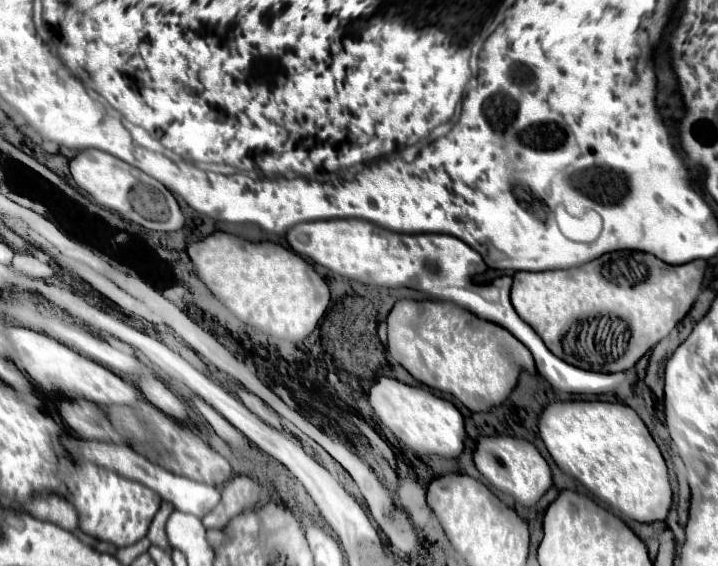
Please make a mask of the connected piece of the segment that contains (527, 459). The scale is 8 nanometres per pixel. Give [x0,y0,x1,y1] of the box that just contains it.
[473,437,551,507]

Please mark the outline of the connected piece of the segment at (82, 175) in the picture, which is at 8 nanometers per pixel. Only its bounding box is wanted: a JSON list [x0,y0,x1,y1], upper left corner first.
[69,149,185,231]

